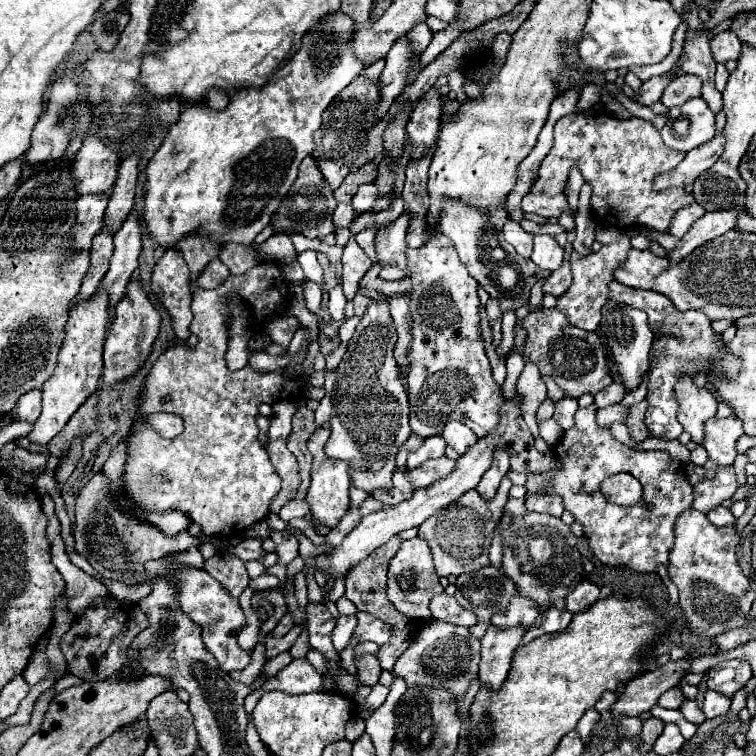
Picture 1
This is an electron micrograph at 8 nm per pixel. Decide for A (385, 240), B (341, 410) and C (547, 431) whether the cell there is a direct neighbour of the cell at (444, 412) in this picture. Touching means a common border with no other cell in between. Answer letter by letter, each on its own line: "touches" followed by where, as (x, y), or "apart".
A: touches (406, 262)
B: touches (409, 407)
C: apart

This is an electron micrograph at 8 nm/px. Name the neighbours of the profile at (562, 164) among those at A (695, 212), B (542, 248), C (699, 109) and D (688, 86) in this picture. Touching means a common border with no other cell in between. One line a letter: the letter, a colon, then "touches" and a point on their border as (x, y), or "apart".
A: touches (674, 215)
B: apart
C: touches (666, 144)
D: apart

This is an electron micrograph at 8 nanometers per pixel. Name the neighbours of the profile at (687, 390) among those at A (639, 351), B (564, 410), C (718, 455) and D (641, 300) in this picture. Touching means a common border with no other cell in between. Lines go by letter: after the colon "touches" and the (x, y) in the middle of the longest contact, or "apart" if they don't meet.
A: apart
B: apart
C: touches (703, 428)
D: touches (676, 399)

